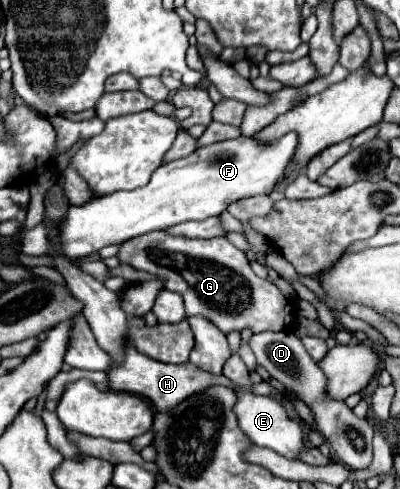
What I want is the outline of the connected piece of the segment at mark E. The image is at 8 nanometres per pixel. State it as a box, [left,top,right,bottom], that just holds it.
[224,356,304,458]

